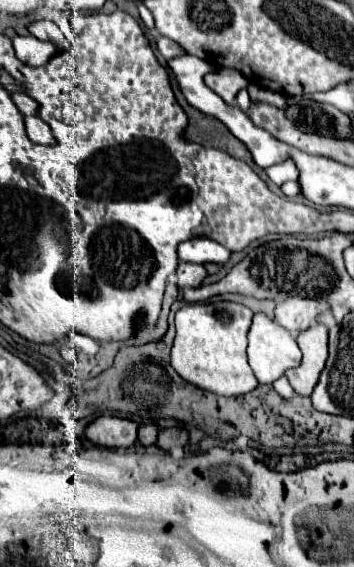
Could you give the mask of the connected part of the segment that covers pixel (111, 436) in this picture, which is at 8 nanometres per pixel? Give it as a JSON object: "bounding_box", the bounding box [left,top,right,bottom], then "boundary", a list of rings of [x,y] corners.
{"bounding_box":[85,417,139,449],"boundary":[[[99,417],[93,423],[87,425],[85,437],[107,449],[127,449],[137,439],[137,427],[139,423],[119,419],[119,417]]]}

